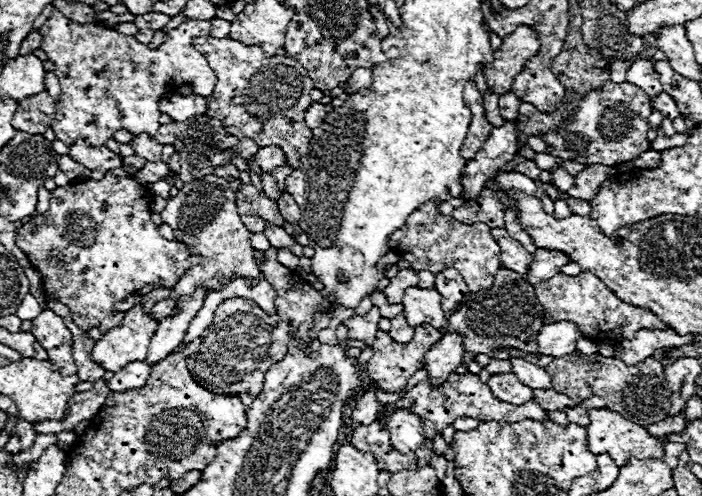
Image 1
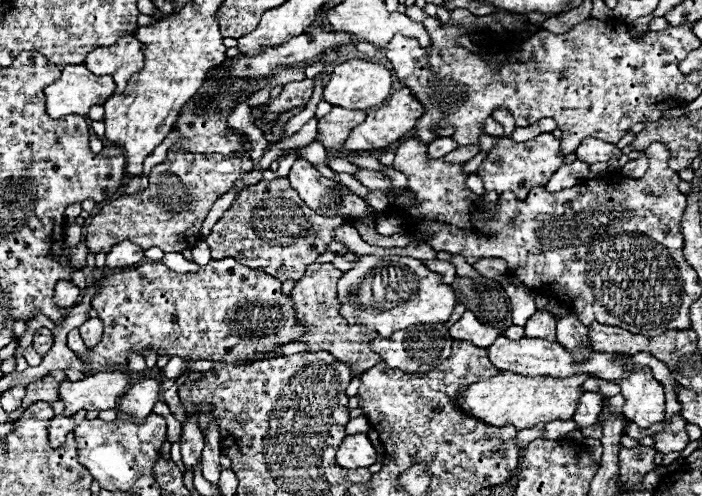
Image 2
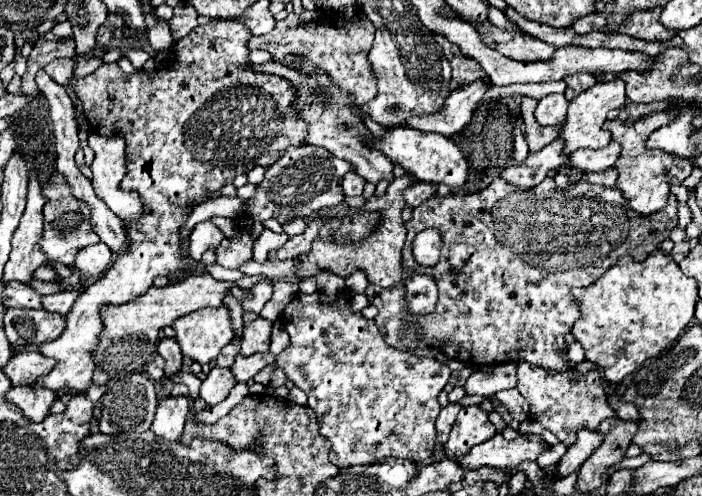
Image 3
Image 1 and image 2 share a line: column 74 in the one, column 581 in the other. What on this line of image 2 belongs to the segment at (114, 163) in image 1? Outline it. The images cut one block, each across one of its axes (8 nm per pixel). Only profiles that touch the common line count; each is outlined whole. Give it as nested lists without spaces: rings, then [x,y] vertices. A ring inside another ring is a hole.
[[[582,140],[580,148],[576,150],[578,160],[586,164],[596,164],[596,162],[606,162],[612,156],[620,156],[622,152],[614,144],[604,144],[604,140]]]

